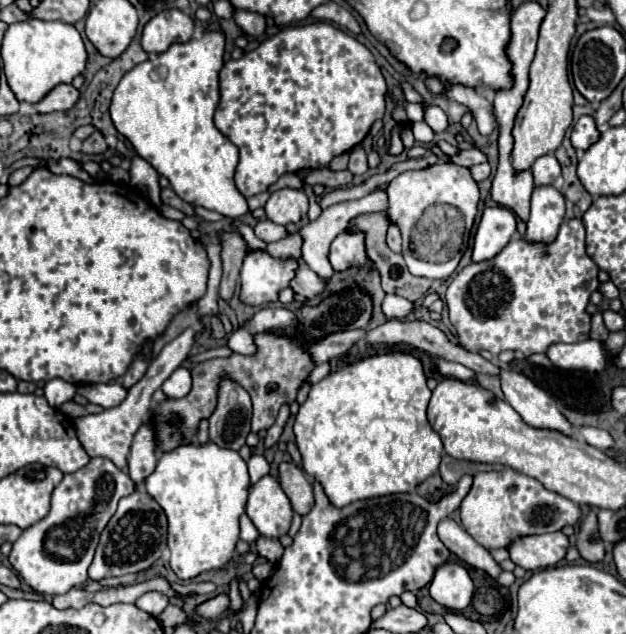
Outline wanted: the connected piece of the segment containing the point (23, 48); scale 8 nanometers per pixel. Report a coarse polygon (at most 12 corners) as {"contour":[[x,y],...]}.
{"contour":[[15,22],[1,58],[17,100],[35,104],[85,70],[75,26]]}

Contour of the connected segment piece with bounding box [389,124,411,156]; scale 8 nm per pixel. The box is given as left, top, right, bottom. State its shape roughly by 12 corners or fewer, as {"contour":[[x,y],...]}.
{"contour":[[395,124],[389,140],[391,156],[403,154],[401,132],[411,128],[409,124]]}

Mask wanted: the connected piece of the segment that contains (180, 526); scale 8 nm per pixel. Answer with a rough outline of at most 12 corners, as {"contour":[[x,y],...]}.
{"contour":[[213,442],[163,452],[143,484],[169,518],[171,568],[231,562],[251,484]]}

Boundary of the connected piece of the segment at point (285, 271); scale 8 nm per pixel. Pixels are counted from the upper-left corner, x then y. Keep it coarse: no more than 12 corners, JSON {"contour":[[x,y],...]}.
{"contour":[[249,250],[239,298],[247,306],[279,300],[297,276],[295,258]]}

